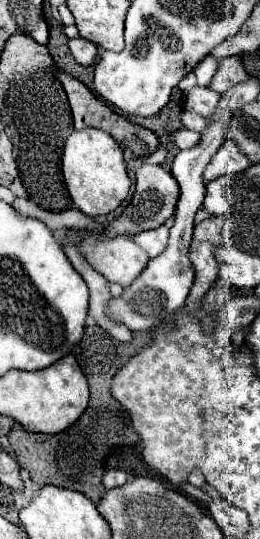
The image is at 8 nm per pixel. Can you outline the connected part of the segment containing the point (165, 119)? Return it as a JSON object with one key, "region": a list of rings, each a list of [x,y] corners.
{"region":[[[179,87],[173,89],[171,93],[171,101],[157,113],[157,115],[151,115],[151,117],[135,117],[135,115],[123,115],[125,119],[129,119],[131,123],[137,123],[137,125],[143,125],[147,129],[151,129],[157,137],[159,137],[159,143],[161,147],[169,149],[169,151],[175,151],[175,145],[171,141],[171,131],[175,129],[181,129],[183,123],[181,123],[181,111],[183,111],[183,91]]]}

